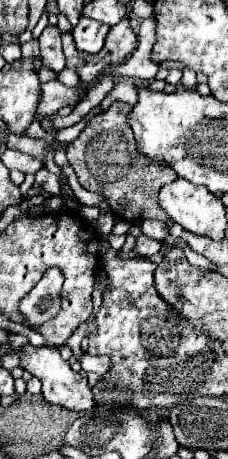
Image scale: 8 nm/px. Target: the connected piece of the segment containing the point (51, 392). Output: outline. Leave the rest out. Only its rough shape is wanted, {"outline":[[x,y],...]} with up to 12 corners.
{"outline":[[22,348],[24,370],[42,380],[50,404],[96,406],[86,376],[56,348]]}

